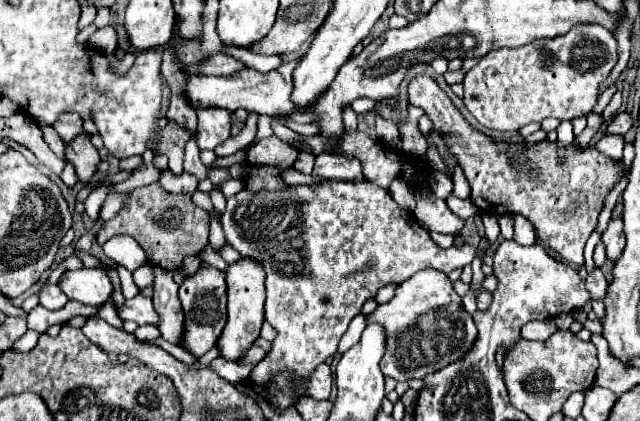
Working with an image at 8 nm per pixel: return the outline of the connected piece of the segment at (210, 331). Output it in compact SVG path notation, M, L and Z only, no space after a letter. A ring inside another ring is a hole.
M201 265L191 277L185 277L179 287L179 299L185 311L185 335L183 335L183 347L193 353L195 357L205 355L219 339L225 321L227 321L227 293L225 293L225 273Z

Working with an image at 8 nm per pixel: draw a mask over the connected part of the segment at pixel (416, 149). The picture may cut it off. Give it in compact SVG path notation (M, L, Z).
M409 105L409 121L399 125L399 131L405 139L405 153L407 155L425 154L428 149L428 144L419 129L417 129L417 119L423 115L423 109L417 109L415 105Z

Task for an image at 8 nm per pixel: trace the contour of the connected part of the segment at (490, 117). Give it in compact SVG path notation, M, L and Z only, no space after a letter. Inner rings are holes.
M573 25L569 33L549 41L533 41L533 45L523 45L511 51L489 51L471 71L467 71L463 79L463 101L469 113L483 127L495 131L519 131L521 127L529 123L541 123L547 117L585 117L595 109L599 101L599 87L611 75L611 69L617 63L617 55L617 41L609 29L601 25Z

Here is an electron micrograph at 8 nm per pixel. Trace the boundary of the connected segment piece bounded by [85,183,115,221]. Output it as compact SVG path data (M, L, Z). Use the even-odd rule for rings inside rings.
M109 183L109 185L99 185L99 187L95 187L95 189L89 193L89 197L85 199L85 213L87 213L93 221L97 221L99 207L103 205L105 197L113 193L113 187L115 187L113 183Z

